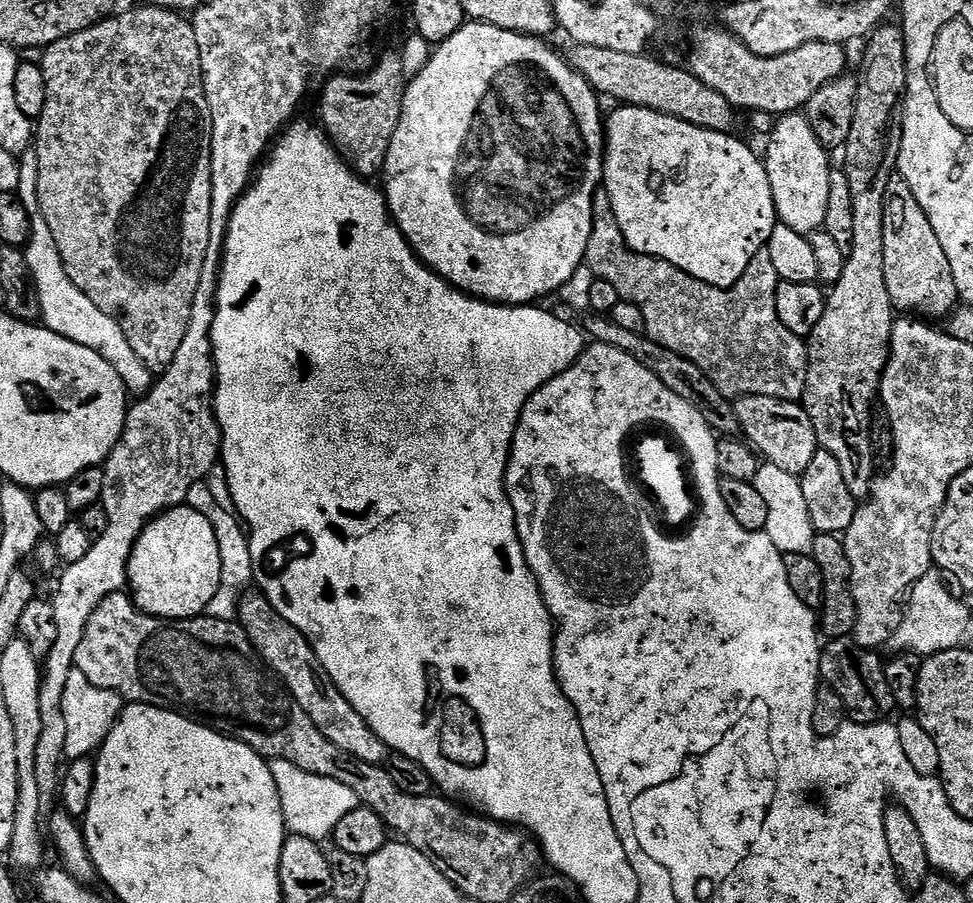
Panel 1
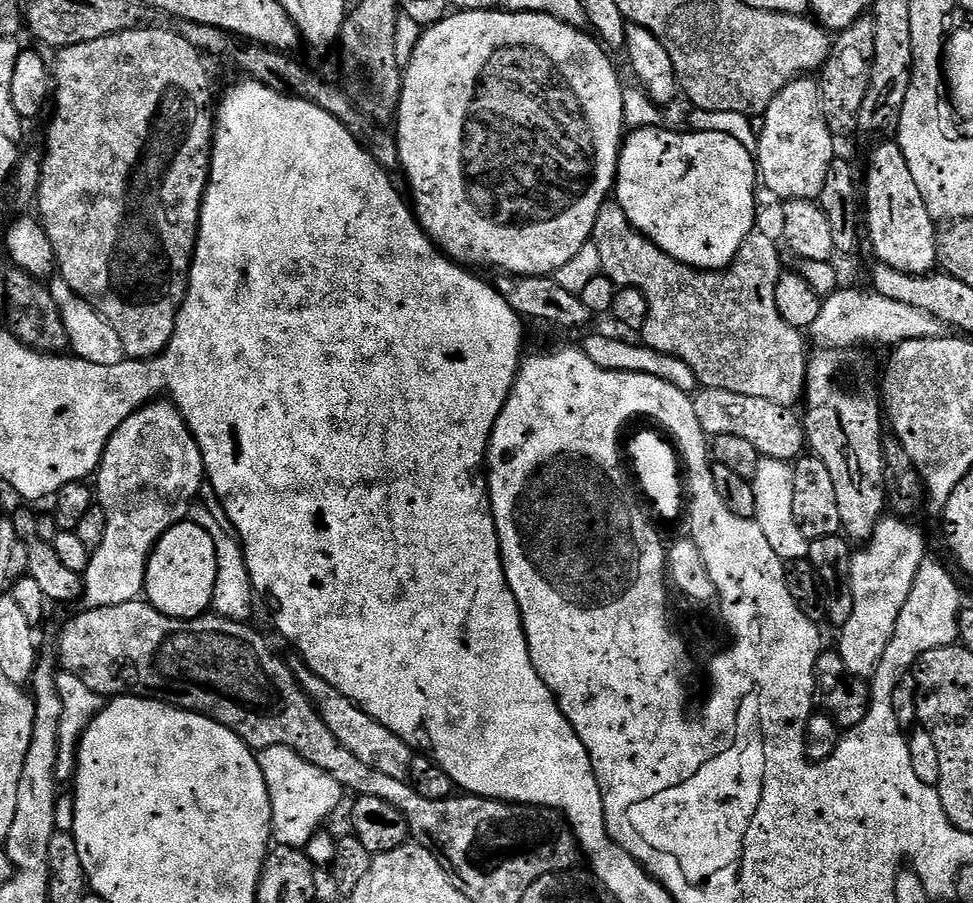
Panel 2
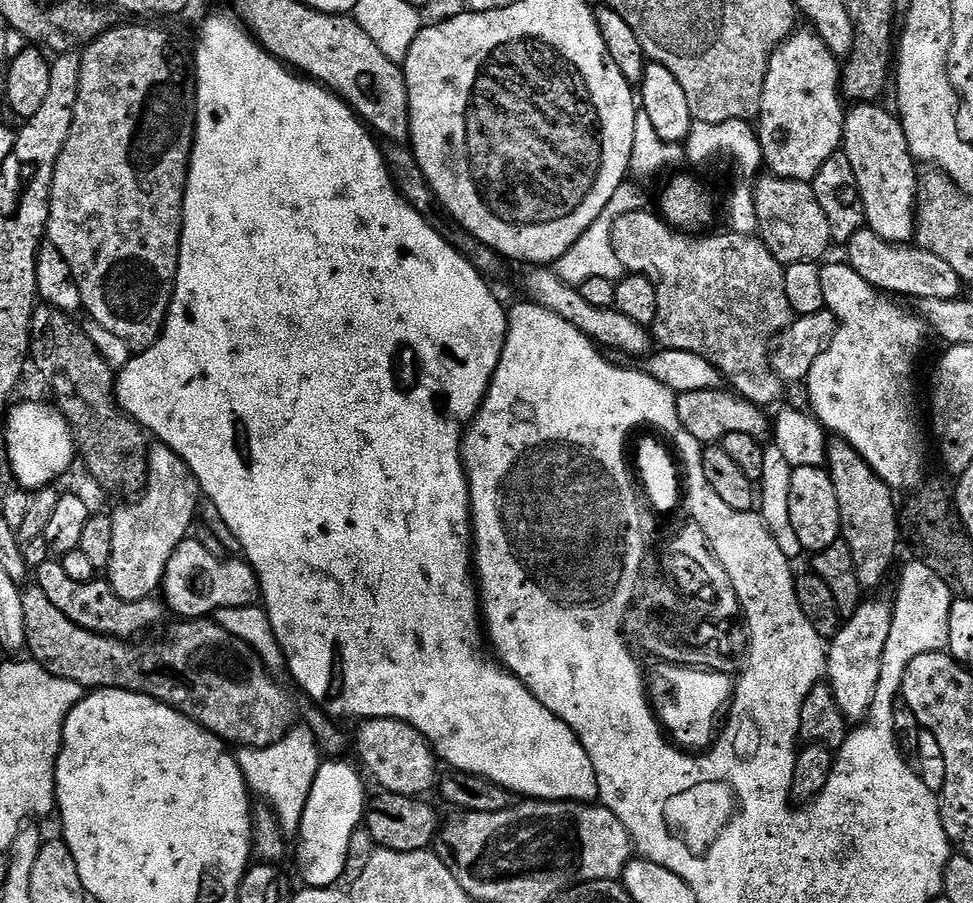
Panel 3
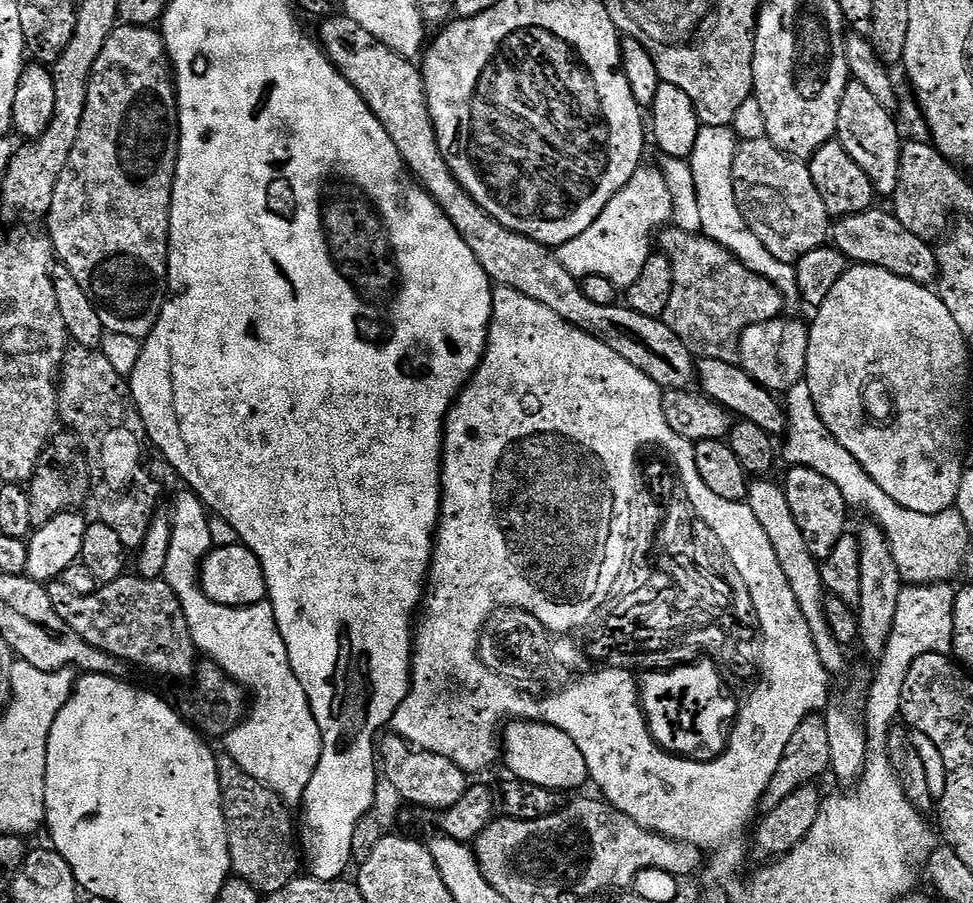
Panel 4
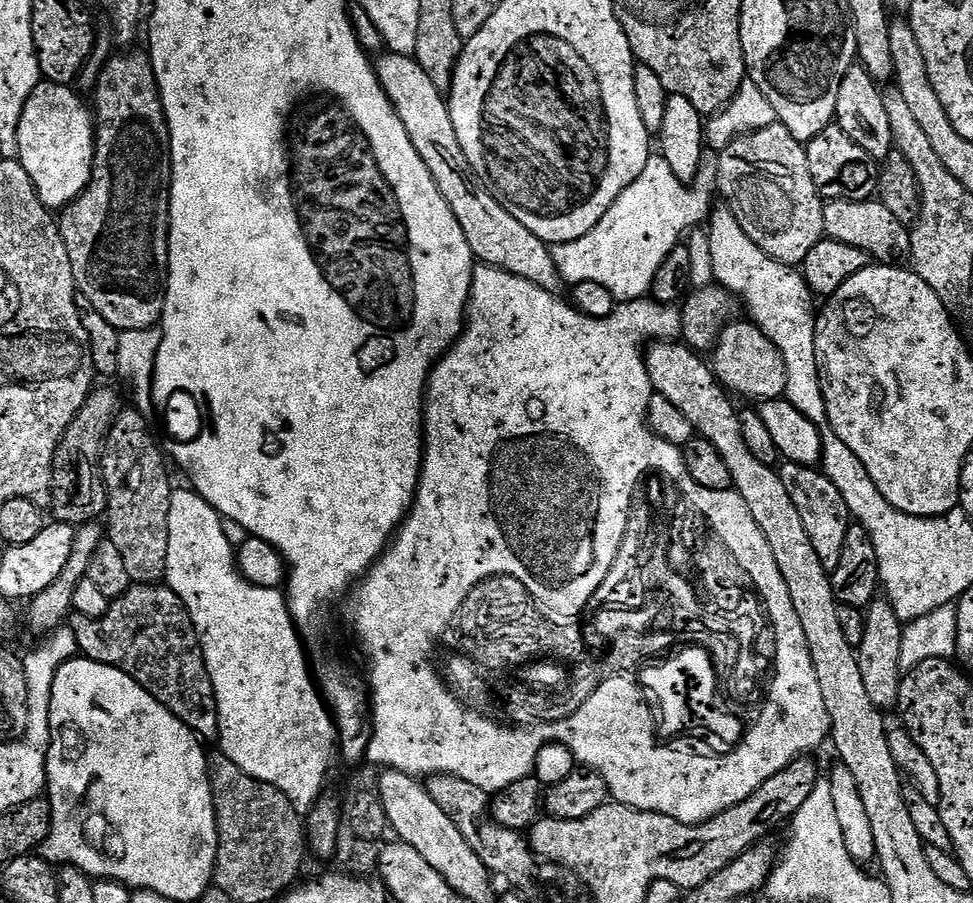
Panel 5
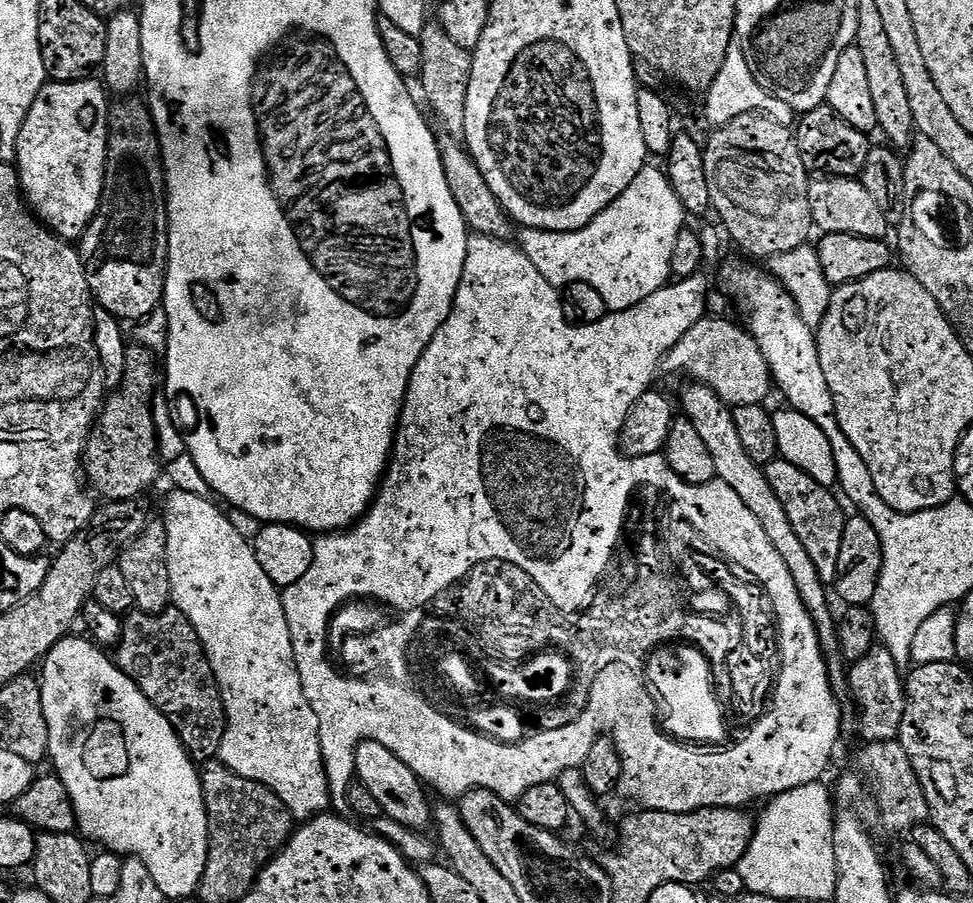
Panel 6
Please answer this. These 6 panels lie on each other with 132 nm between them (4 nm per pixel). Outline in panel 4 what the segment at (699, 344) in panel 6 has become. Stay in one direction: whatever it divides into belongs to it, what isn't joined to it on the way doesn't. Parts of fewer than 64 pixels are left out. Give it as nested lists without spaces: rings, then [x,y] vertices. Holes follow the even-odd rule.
[[[781,318],[770,322],[758,322],[754,326],[746,326],[740,336],[738,363],[744,373],[754,382],[773,394],[787,394],[795,384],[805,379],[804,363],[808,353],[807,323],[799,324],[796,320]]]

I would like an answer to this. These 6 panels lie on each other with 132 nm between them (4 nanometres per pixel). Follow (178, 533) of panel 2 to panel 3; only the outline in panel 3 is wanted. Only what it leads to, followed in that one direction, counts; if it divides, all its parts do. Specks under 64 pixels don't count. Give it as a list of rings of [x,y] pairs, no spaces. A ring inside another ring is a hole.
[[[199,538],[183,540],[170,554],[162,585],[162,599],[180,618],[208,618],[220,608],[247,608],[261,599],[260,586],[252,565],[243,558],[224,558],[206,550]]]

